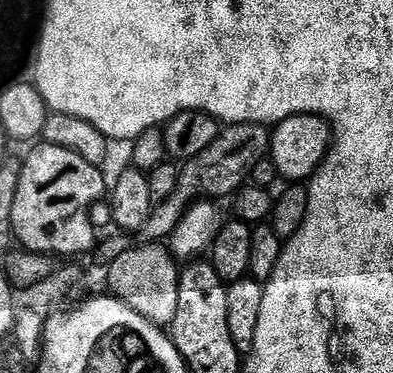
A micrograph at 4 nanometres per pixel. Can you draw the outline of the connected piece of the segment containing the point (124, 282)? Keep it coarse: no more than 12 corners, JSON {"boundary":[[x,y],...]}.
{"boundary":[[165,246],[128,247],[112,295],[172,325],[182,273]]}

